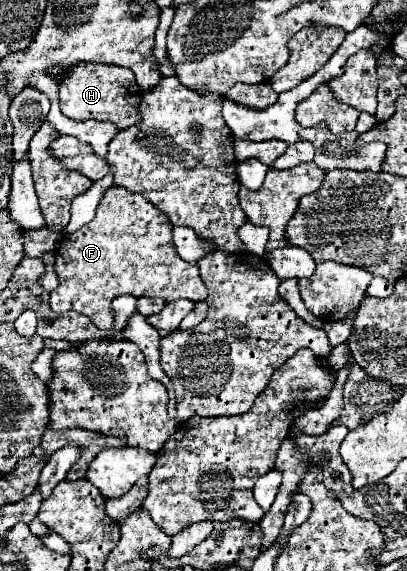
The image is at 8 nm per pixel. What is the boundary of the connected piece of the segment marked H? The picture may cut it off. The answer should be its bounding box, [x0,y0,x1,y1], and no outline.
[59,62,139,130]

